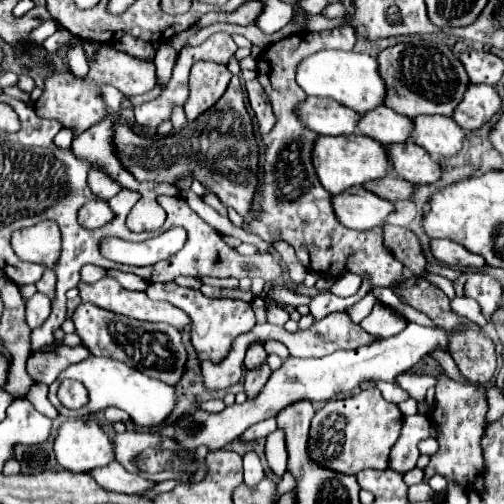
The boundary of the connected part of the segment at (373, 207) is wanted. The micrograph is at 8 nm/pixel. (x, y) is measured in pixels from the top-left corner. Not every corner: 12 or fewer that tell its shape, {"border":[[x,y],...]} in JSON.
{"border":[[362,187],[334,195],[336,219],[350,229],[382,225],[394,211]]}

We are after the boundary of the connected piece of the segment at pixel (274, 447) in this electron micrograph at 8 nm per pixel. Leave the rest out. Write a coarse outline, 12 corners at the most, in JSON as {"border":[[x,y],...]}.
{"border":[[282,429],[266,437],[266,457],[270,469],[282,477],[288,451]]}

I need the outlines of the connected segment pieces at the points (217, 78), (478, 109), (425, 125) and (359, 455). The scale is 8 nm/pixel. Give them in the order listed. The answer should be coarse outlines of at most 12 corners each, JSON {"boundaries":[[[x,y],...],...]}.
{"boundaries":[[[198,61],[190,71],[188,123],[226,91],[232,73],[222,63]],[[468,85],[452,119],[474,131],[500,113],[492,85]],[[418,115],[410,139],[456,155],[466,137],[450,117]],[[370,387],[328,401],[308,457],[356,475],[384,469],[400,409]]]}

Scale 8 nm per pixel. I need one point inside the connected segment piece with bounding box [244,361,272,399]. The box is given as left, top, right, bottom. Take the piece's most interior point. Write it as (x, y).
(254, 380)

